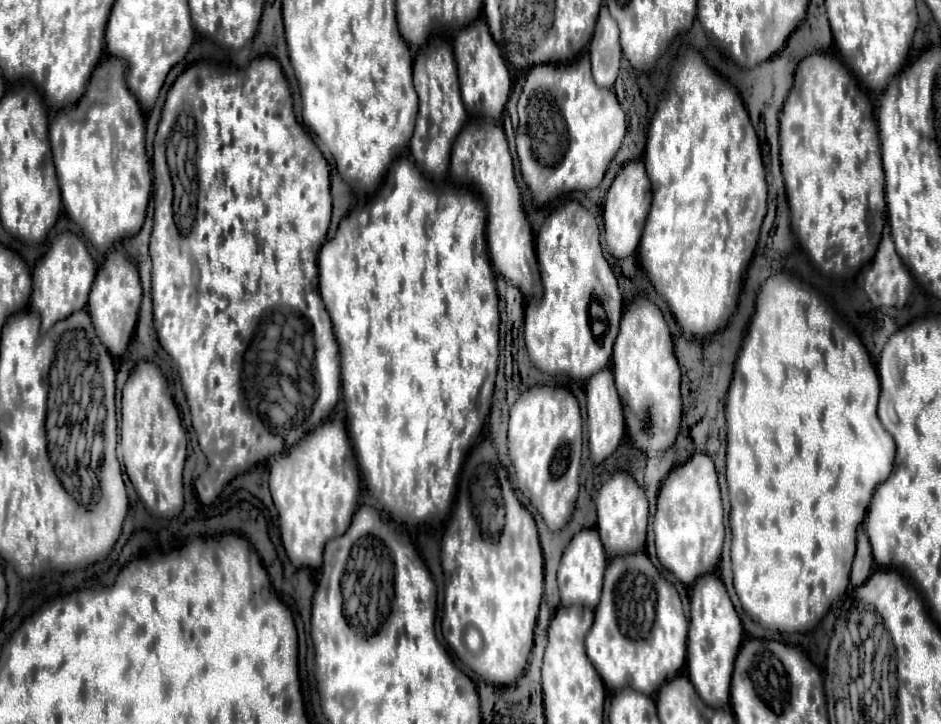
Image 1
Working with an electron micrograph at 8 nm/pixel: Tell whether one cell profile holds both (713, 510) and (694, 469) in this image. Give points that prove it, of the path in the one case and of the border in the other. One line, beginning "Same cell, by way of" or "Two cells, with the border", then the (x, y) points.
Same cell, by way of (700, 489)

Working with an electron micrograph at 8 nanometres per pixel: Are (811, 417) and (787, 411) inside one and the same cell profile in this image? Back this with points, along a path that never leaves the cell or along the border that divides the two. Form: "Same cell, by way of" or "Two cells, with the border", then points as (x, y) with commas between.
Same cell, by way of (790, 408)

